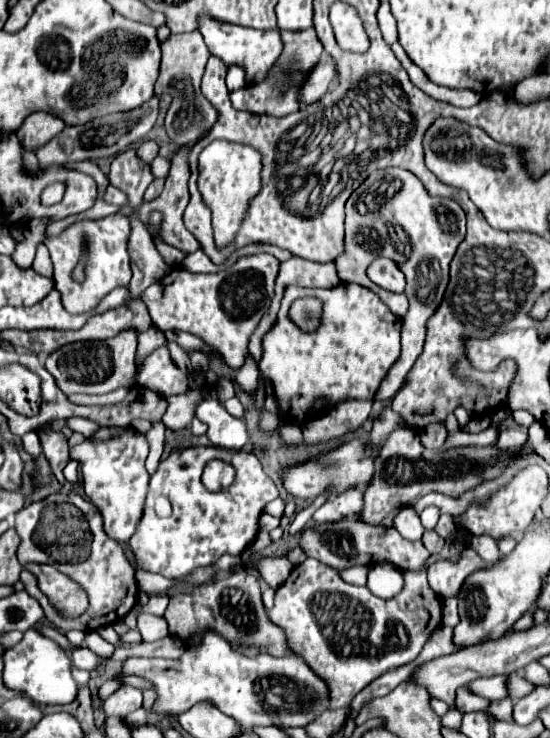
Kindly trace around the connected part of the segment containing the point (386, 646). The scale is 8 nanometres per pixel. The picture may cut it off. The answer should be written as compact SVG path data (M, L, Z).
M309 557L297 565L289 579L277 589L275 607L269 609L269 619L285 629L291 649L327 683L329 711L335 711L339 707L349 707L351 699L373 679L411 663L421 653L423 645L441 623L441 603L437 603L435 591L429 589L425 571L405 571L405 589L391 599L379 599L367 587L345 583L335 569Z

